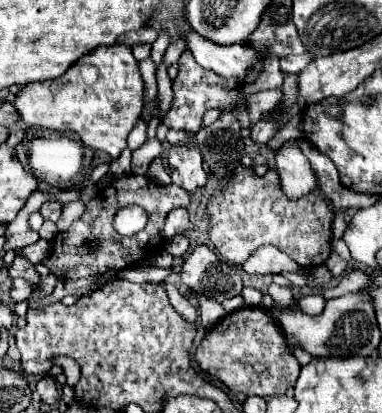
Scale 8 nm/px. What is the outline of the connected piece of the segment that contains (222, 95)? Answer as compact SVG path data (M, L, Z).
M184 51L178 61L178 77L172 81L172 89L174 89L172 107L166 111L166 115L162 119L162 123L166 123L172 129L186 129L186 131L198 133L202 129L202 117L210 109L220 109L222 113L234 113L238 117L242 129L250 127L246 95L240 91L242 85L238 85L238 81L234 81L234 79L218 77L214 71L200 67L188 51Z

